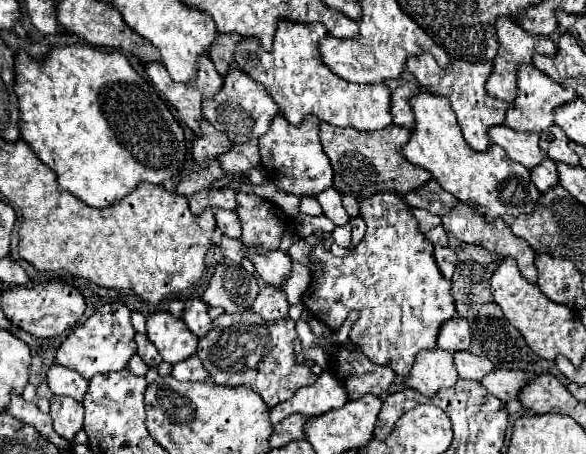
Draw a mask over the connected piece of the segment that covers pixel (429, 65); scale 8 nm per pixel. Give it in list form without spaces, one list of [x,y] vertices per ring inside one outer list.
[[[420,54],[420,56],[408,58],[406,66],[426,92],[432,92],[436,96],[444,96],[444,98],[450,100],[450,106],[456,112],[458,124],[462,128],[464,140],[468,142],[470,148],[474,148],[478,152],[484,152],[490,146],[488,130],[492,126],[502,126],[504,118],[506,118],[506,110],[508,110],[506,102],[488,96],[486,90],[484,90],[484,84],[488,80],[488,76],[492,74],[492,64],[490,62],[470,64],[470,62],[464,62],[464,60],[454,60],[448,68],[438,68],[432,54]]]

